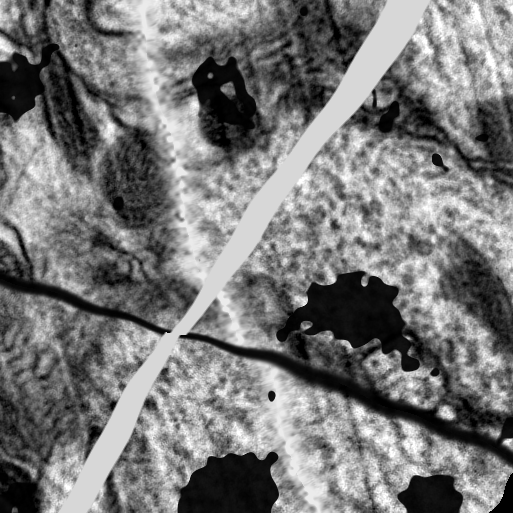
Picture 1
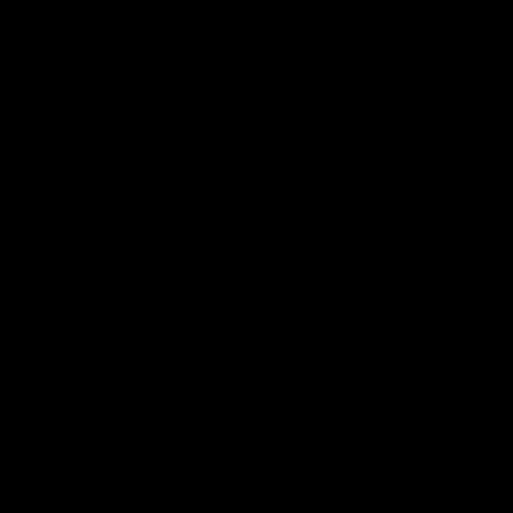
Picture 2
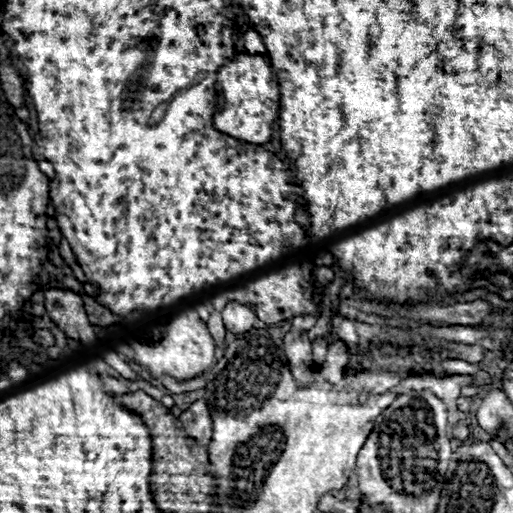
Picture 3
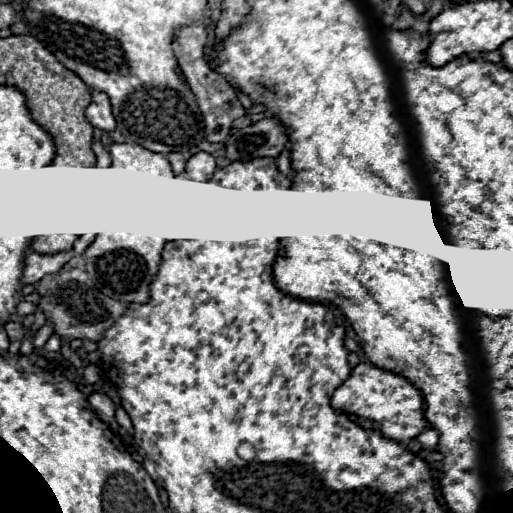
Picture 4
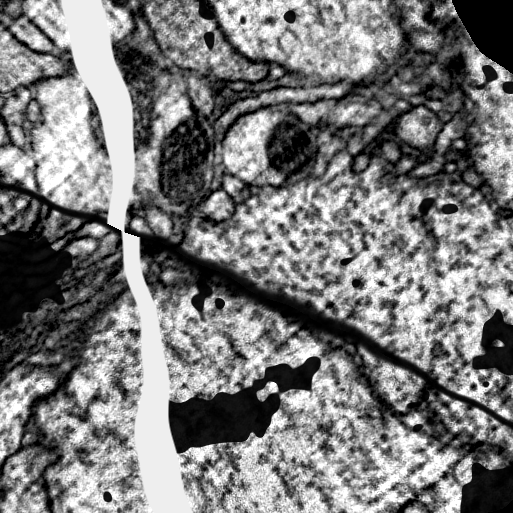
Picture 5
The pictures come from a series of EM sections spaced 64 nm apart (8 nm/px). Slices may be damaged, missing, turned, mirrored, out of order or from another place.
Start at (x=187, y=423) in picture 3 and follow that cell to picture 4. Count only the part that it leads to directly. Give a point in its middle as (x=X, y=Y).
(x=100, y=114)

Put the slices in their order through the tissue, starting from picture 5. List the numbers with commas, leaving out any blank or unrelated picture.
5, 3, 1, 4

